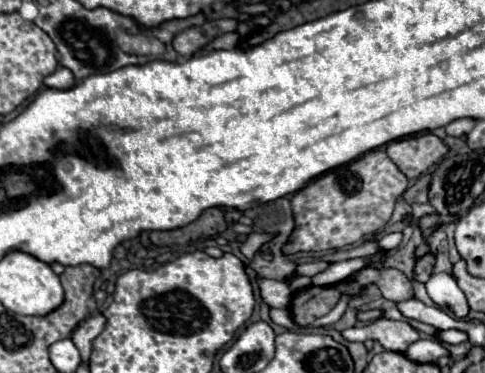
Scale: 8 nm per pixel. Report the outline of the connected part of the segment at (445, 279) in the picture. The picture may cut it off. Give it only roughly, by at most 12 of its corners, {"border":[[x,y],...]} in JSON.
{"border":[[431,275],[427,293],[459,319],[469,313],[455,277]]}

